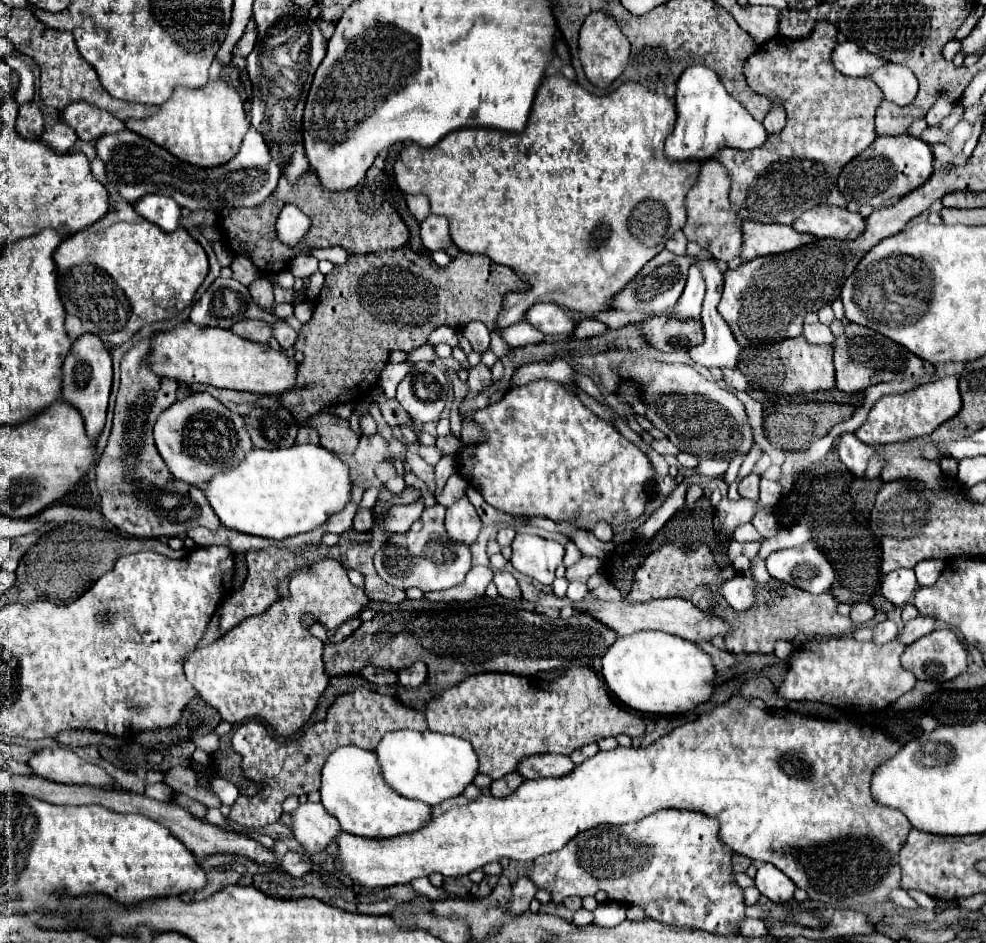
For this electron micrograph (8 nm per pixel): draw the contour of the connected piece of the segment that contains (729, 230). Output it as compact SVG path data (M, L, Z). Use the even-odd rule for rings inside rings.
M712 159L702 163L698 181L686 195L688 219L686 219L686 225L682 227L682 231L688 241L696 241L700 247L710 249L714 259L728 263L738 257L740 247L742 247L742 233L740 233L742 219L730 209L730 201L728 201L730 179L728 179L726 169L720 163L710 163L710 161Z

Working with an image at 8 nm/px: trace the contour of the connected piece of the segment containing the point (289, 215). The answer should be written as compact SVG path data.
M286 205L276 221L278 239L286 245L296 245L310 229L310 219L294 205Z

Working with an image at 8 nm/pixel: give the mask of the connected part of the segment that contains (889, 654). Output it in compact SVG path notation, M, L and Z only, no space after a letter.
M852 635L808 641L800 651L792 653L790 667L782 685L776 689L776 695L786 701L818 701L858 713L882 711L908 693L916 683L914 673L900 665L900 655L904 649L906 645L900 641L876 645L860 643Z

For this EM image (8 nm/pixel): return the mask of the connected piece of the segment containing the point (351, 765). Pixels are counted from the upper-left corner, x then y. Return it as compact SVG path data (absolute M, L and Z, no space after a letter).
M354 745L338 747L324 763L320 797L324 809L338 819L342 831L362 837L394 837L412 833L428 823L430 807L420 801L400 797L386 787L374 751Z

